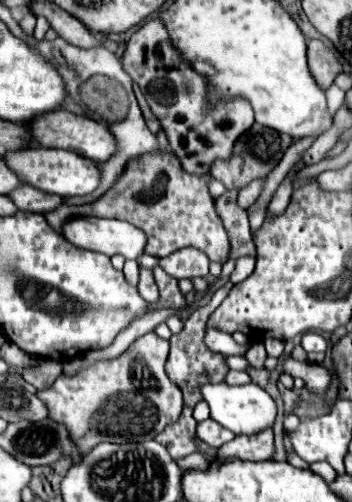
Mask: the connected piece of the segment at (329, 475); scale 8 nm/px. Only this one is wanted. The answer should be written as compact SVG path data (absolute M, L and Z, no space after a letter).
M312 463L310 469L312 469L316 475L320 475L328 485L336 479L336 471L334 471L332 465L328 465L328 463Z

